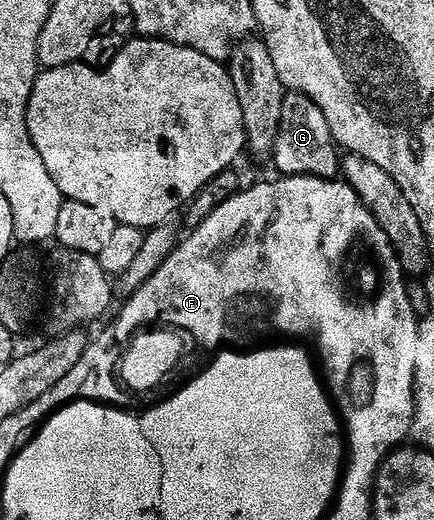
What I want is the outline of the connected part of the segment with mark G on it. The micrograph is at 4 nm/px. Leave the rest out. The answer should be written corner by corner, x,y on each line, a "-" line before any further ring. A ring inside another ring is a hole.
289,92
283,102
283,118
279,122
279,138
275,138
275,146
271,153
271,161
278,168
282,177
286,176
314,176
320,180
338,179
341,172
342,157
339,153
339,145
331,134
331,126
327,126
327,114
311,98
307,98
301,92

